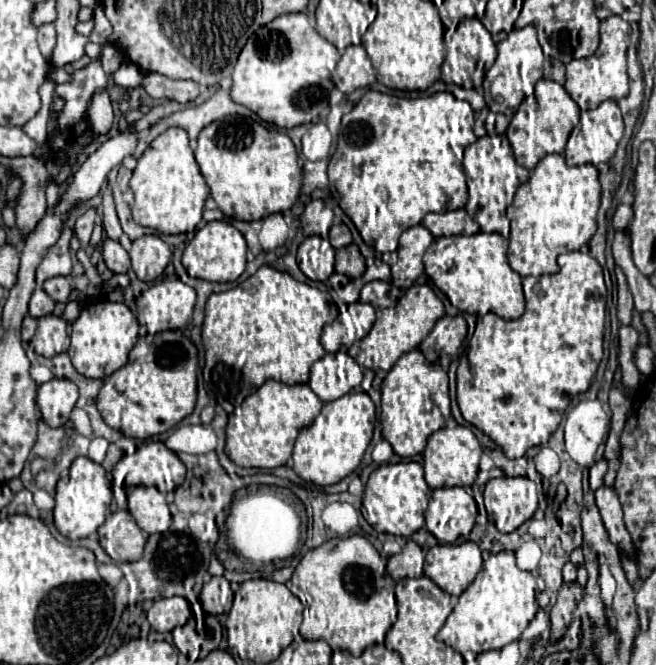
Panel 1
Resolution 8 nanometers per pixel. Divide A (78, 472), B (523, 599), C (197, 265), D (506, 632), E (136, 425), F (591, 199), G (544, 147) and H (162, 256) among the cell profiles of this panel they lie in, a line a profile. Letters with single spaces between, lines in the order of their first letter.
A
B D
C
E
F
G
H

